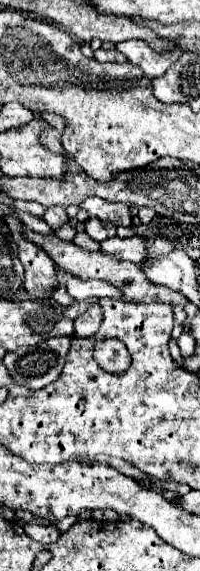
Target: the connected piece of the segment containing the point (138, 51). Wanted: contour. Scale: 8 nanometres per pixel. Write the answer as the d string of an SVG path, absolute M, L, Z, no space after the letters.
M130 39L130 41L122 41L116 45L116 49L126 55L126 59L134 65L138 65L146 77L154 79L166 73L166 69L176 63L180 59L180 55L184 53L180 47L172 49L172 51L154 51L152 47L148 47L148 43L142 43L140 39Z

